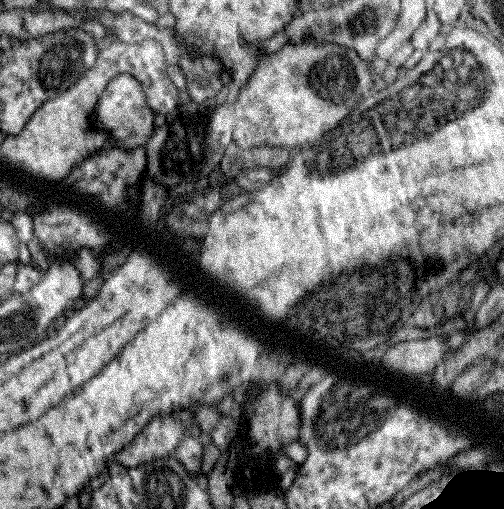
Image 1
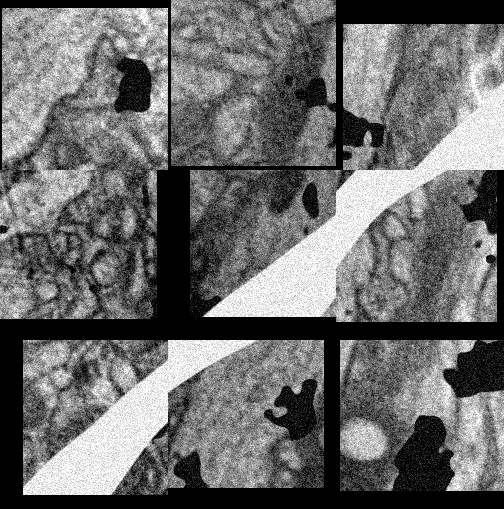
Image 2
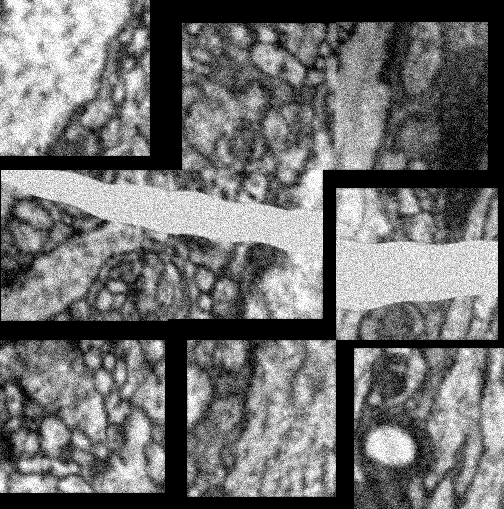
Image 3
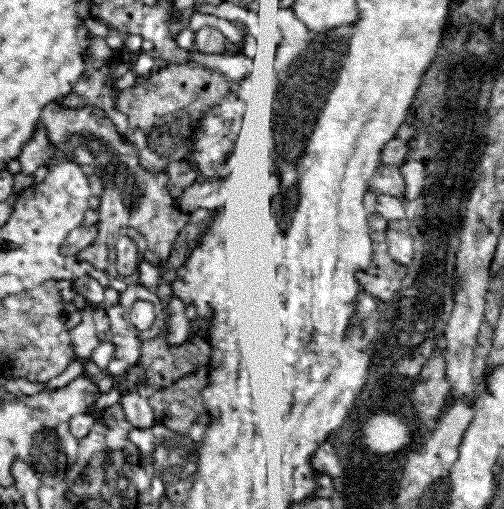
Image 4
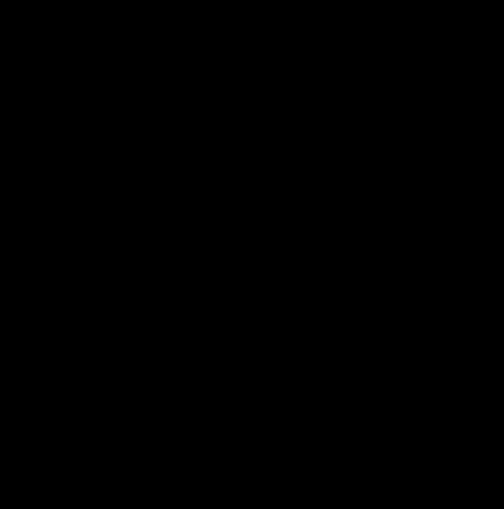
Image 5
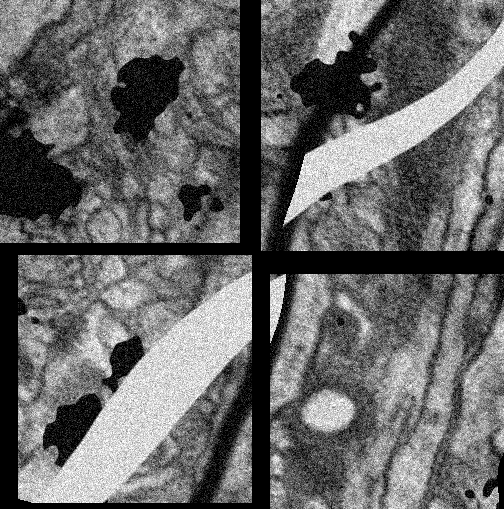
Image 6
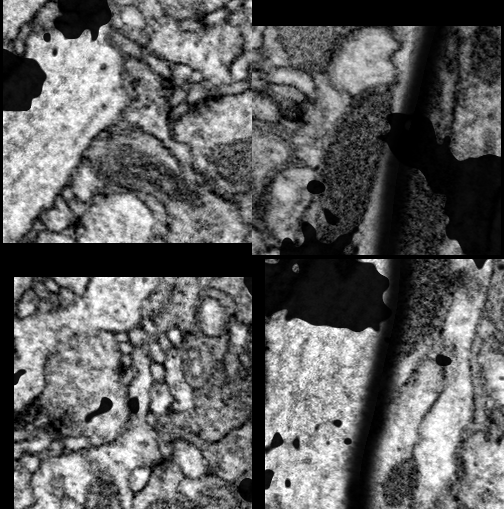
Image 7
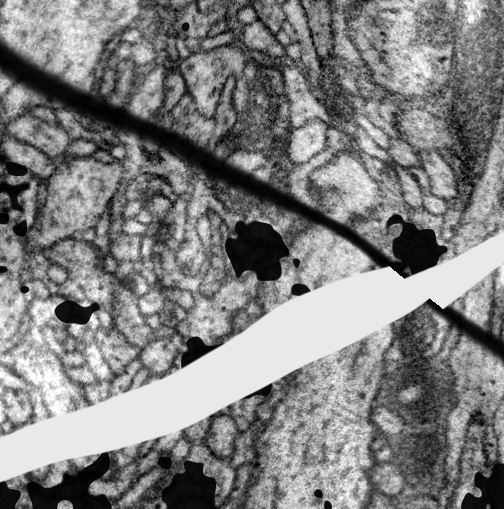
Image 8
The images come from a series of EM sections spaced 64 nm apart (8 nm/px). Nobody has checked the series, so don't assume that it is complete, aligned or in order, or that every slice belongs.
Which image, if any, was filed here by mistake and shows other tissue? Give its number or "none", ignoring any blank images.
1

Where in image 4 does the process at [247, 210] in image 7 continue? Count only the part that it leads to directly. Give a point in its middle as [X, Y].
[182, 177]

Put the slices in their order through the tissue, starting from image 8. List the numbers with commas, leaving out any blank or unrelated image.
8, 3, 6, 2, 4, 7

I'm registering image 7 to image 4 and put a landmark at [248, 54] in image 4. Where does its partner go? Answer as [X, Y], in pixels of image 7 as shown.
[307, 119]

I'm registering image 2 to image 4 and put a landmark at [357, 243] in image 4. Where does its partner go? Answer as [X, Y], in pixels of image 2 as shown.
[362, 262]

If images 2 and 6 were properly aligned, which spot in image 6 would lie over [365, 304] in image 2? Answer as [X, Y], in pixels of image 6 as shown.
[325, 245]

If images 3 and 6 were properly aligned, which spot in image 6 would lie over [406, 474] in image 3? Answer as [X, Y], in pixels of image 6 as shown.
[342, 435]

